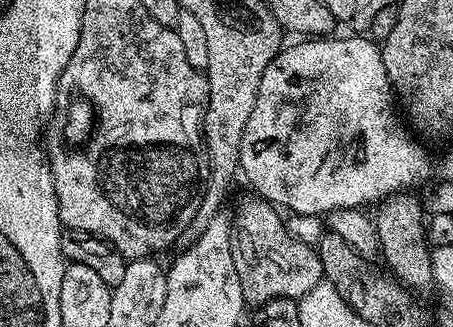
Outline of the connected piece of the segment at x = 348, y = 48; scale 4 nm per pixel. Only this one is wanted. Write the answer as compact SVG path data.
M350 35L354 37L342 37L339 41L330 41L334 39L302 39L299 40L299 45L290 45L287 44L285 48L274 56L272 59L272 63L268 63L268 67L264 71L264 79L260 79L260 91L256 95L256 103L252 107L252 115L248 119L248 127L244 131L244 139L240 143L240 169L244 174L246 173L246 177L250 180L250 185L255 189L257 196L261 198L263 201L270 202L271 205L275 207L281 207L283 210L289 211L291 214L302 214L304 216L312 216L317 218L319 215L327 215L332 212L334 209L357 209L361 210L363 207L367 207L366 205L373 206L375 203L381 203L386 200L388 197L394 196L395 193L401 193L403 190L411 190L414 184L421 181L422 177L426 177L430 173L430 161L426 158L426 153L421 149L420 146L417 145L416 142L413 141L412 138L406 134L407 126L403 124L401 125L398 122L398 117L394 114L394 101L396 105L396 97L392 92L390 87L390 80L388 79L388 75L384 71L384 59L382 58L381 48L369 36L363 35L363 37L358 37L362 35Z

